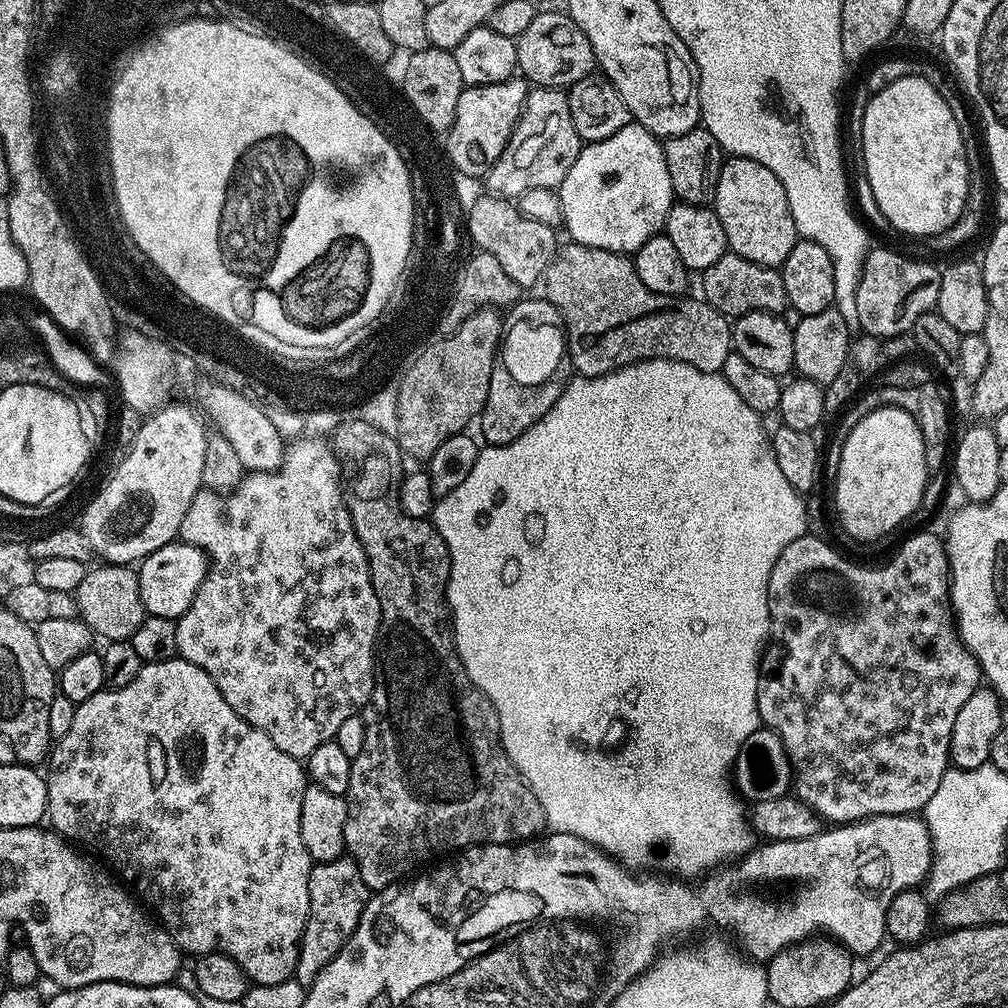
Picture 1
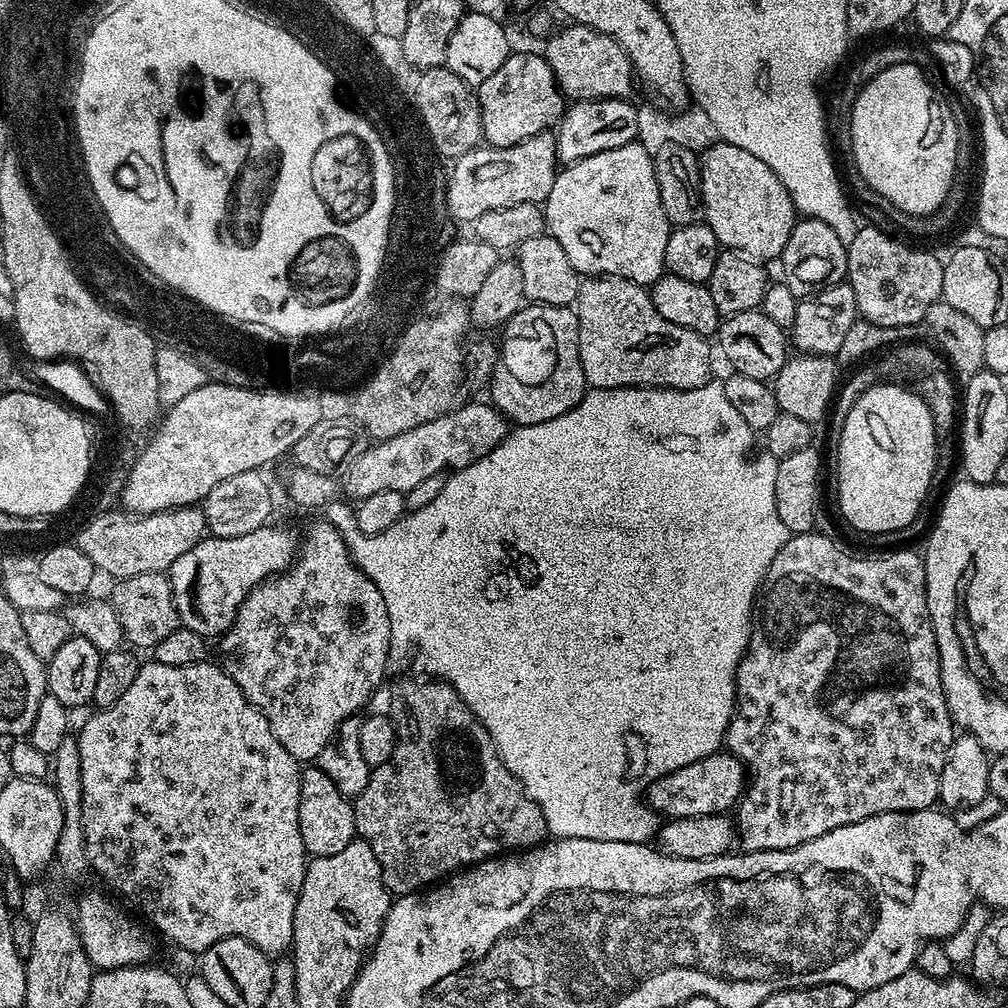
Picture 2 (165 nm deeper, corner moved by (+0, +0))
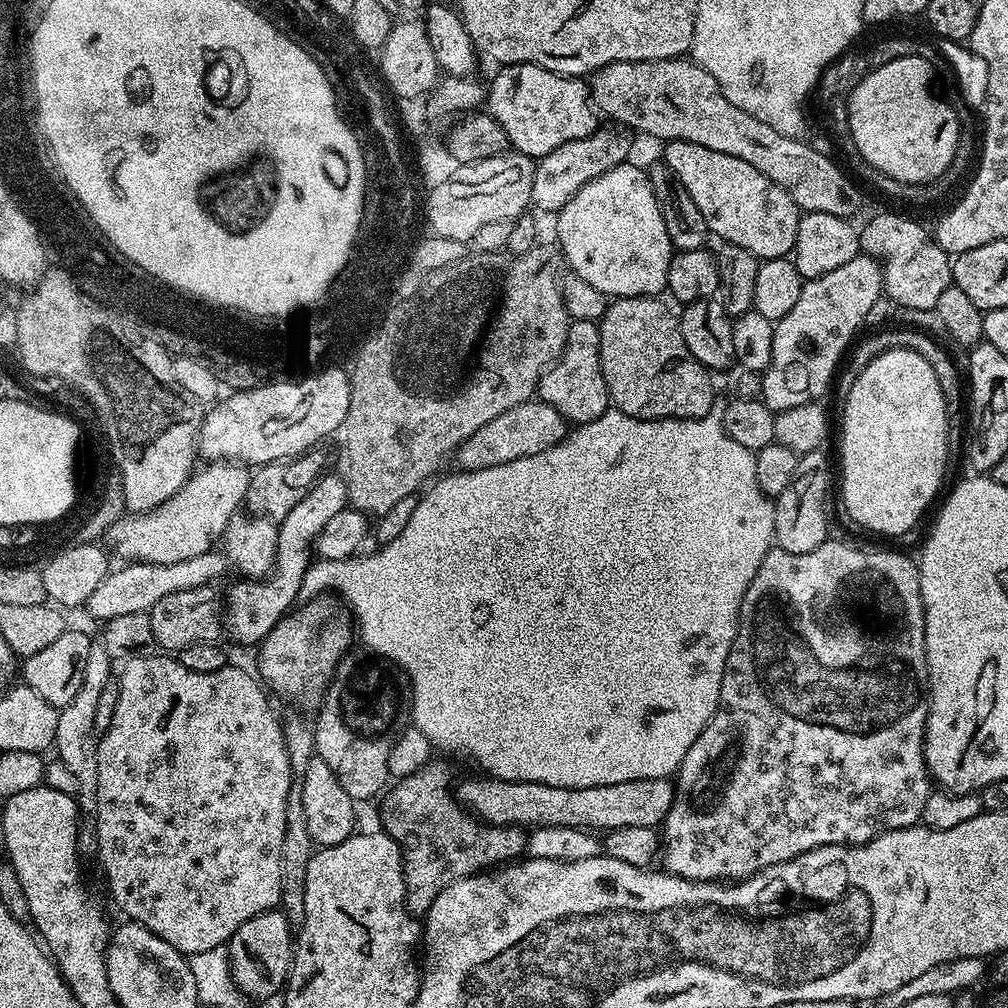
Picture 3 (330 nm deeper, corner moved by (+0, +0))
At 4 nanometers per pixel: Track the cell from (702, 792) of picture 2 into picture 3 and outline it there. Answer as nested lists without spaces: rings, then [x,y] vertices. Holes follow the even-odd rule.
[[[668,778],[631,780],[589,788],[546,786],[521,780],[464,780],[454,788],[461,808],[485,824],[515,826],[533,830],[542,827],[572,827],[609,832],[622,826],[646,826],[659,829],[676,797],[673,781]]]

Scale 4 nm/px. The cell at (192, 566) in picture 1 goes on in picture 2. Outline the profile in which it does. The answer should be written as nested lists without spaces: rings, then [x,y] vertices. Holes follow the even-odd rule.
[[[265,526],[251,530],[248,534],[241,534],[234,538],[216,537],[211,534],[205,535],[203,540],[199,540],[190,550],[186,550],[186,554],[182,554],[172,564],[166,575],[174,594],[174,606],[178,610],[180,623],[183,627],[194,630],[194,634],[205,638],[223,636],[236,620],[236,615],[244,599],[263,580],[267,580],[273,574],[279,573],[293,559],[294,540],[292,544],[291,534],[284,528],[272,527]]]

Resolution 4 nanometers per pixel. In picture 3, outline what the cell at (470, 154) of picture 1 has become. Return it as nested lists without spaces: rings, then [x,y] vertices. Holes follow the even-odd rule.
[[[506,64],[486,88],[486,111],[502,126],[509,145],[524,156],[539,158],[550,154],[550,150],[558,150],[558,146],[566,146],[566,142],[574,142],[574,138],[586,138],[598,126],[598,109],[592,102],[589,85],[583,79],[554,73],[534,64]]]

